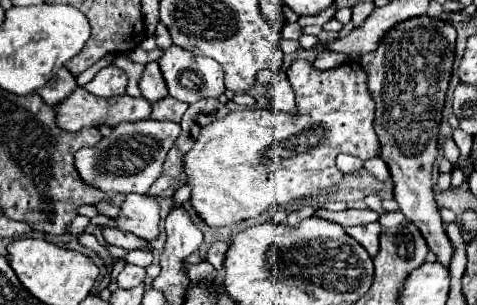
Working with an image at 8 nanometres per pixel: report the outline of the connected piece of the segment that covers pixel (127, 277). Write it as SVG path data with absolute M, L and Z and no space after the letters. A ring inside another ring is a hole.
M125 265L121 271L117 271L115 279L117 279L117 285L121 289L133 289L137 285L143 285L143 279L145 279L145 269L143 267L137 267L137 265Z

